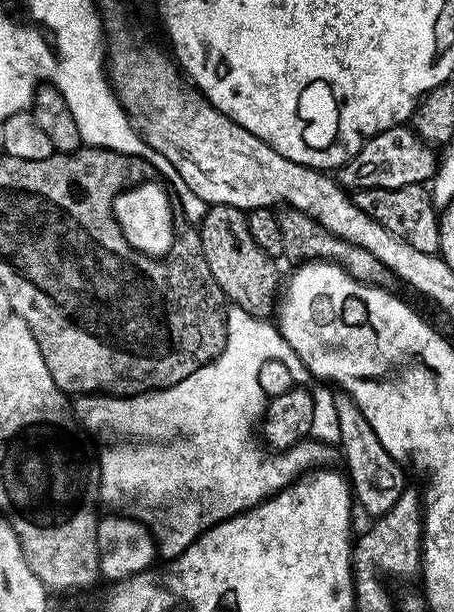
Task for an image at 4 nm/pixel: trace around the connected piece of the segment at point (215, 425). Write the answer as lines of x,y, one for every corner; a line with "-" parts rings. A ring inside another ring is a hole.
231,306
227,311
225,348
212,362
197,368
193,376
185,376
181,384
152,390
150,394
87,396
80,401
83,403
77,406
77,414
82,425
107,445
97,454
102,501
134,512
157,539
158,553
164,559
170,560
185,552
189,544
218,522
272,498
278,490
284,490
307,471
334,463
331,461
337,458
336,451
331,451
323,442
304,440
285,451
272,452
264,448
257,437
257,427
269,401
261,392
261,380
257,380
261,364
290,354
289,344
274,321
253,316
239,306

